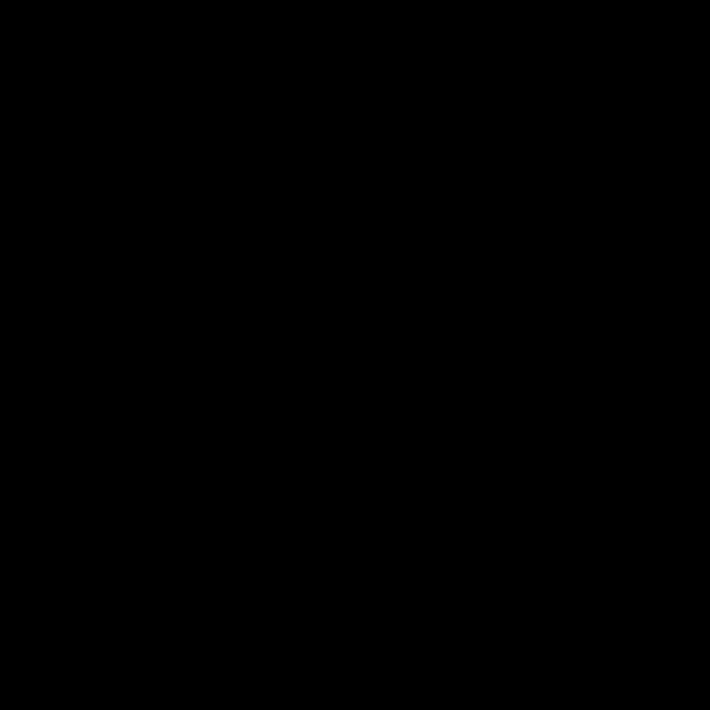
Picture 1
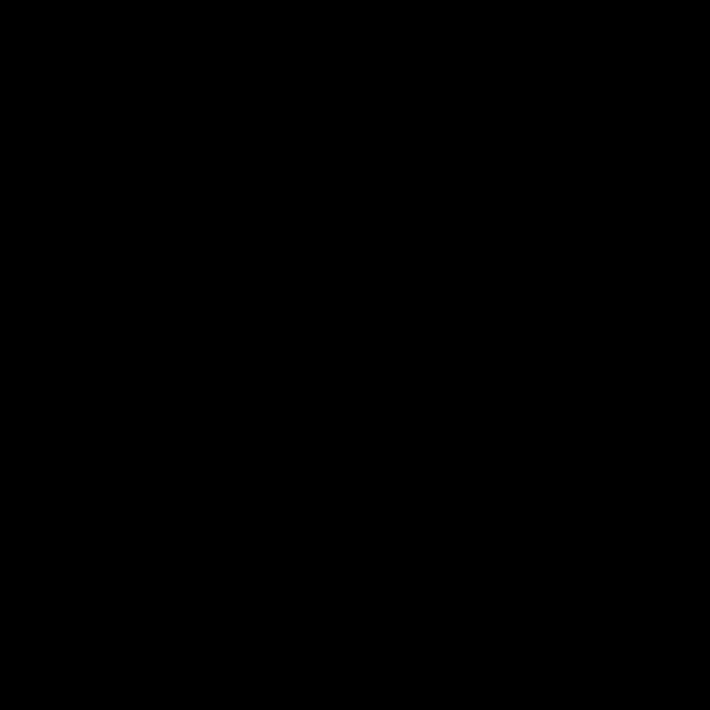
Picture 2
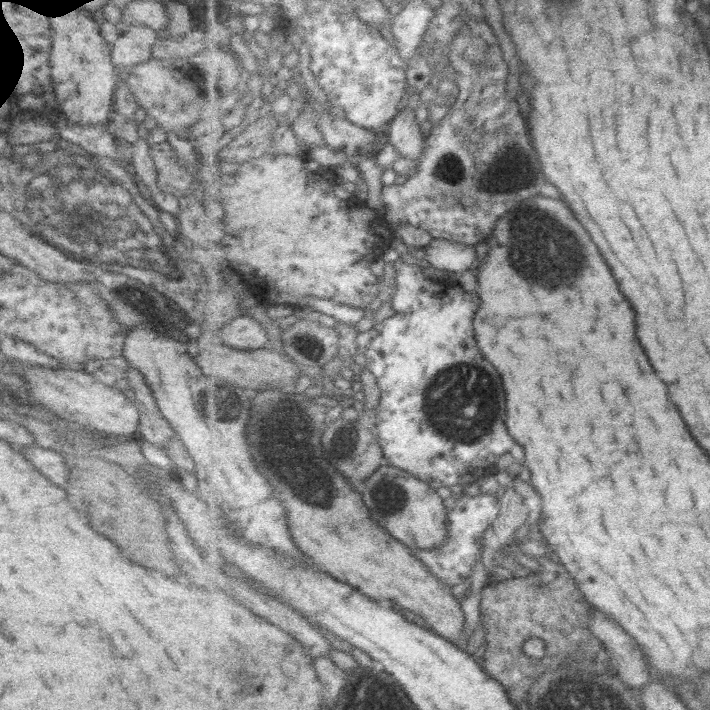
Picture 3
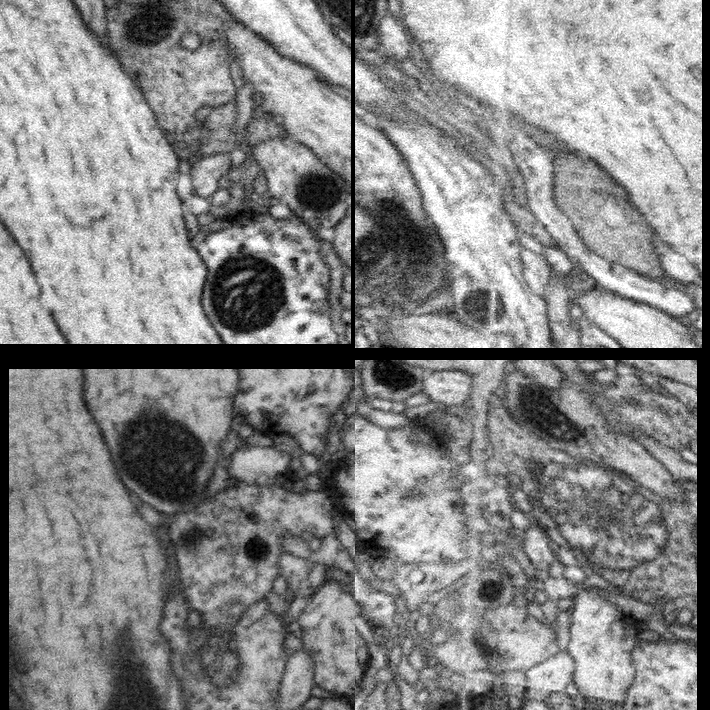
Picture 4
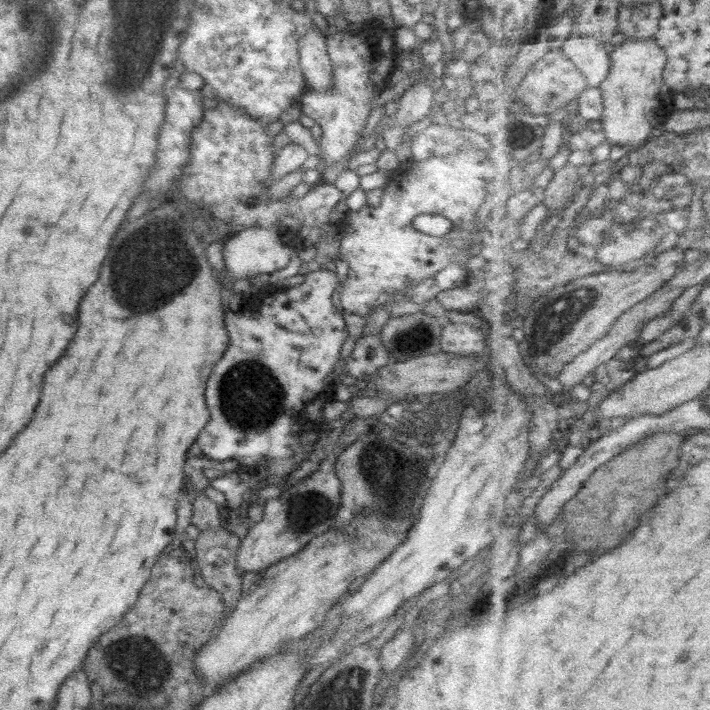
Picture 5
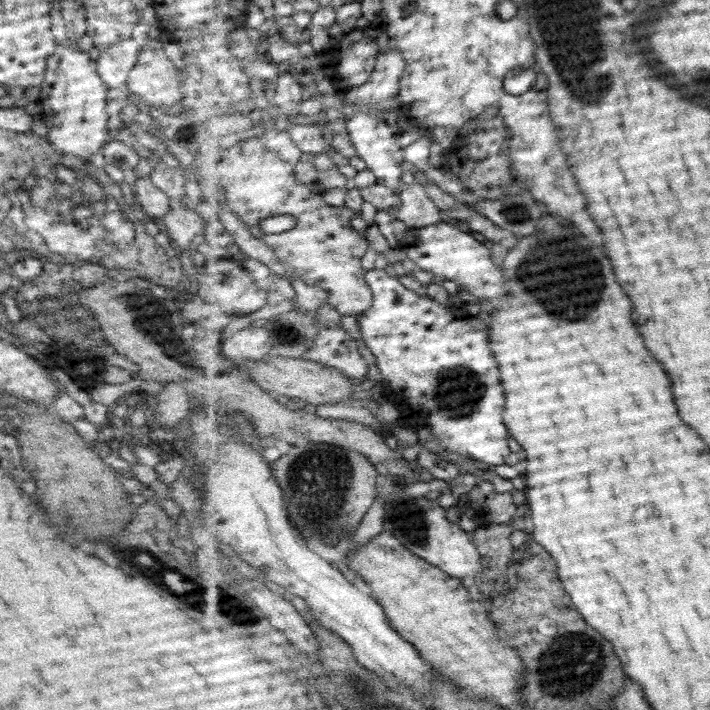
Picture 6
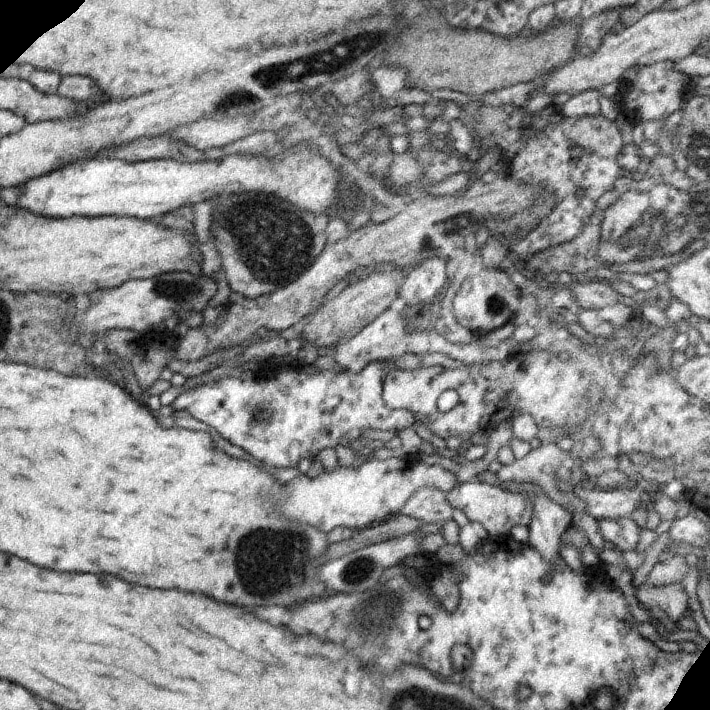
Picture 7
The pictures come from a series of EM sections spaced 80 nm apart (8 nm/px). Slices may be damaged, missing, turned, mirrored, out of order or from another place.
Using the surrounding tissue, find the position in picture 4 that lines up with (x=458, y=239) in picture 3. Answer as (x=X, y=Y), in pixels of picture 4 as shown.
(x=252, y=478)

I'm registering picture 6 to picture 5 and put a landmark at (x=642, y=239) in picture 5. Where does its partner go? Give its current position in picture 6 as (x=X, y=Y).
(x=67, y=239)

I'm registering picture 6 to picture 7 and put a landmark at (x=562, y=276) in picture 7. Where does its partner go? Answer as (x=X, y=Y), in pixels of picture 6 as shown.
(x=161, y=245)

